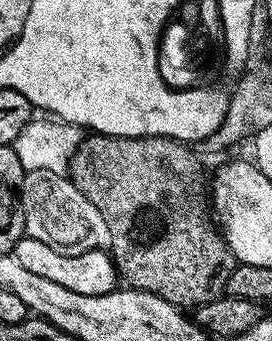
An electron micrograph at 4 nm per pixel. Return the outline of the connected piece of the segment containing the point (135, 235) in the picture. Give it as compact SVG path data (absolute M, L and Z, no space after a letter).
M88 134L80 141L76 153L68 163L67 175L74 186L94 202L94 206L102 214L106 222L106 230L110 230L110 252L116 262L116 271L122 277L125 285L140 288L143 292L153 292L162 298L166 298L171 304L185 310L195 309L197 304L214 302L227 293L227 280L238 265L236 255L228 249L228 243L224 241L221 229L214 219L213 209L210 207L210 184L204 180L204 164L191 152L189 145L182 140L172 140L169 136L101 136Z

